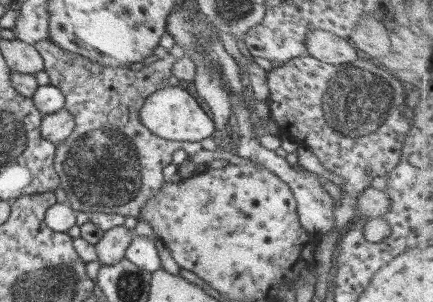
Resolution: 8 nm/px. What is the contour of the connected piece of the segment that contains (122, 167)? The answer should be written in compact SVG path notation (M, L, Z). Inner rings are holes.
M48 40L35 42L32 46L40 54L43 62L42 70L49 78L48 84L55 86L63 94L64 109L74 120L71 134L56 144L52 161L52 168L58 175L59 187L65 192L66 204L76 212L121 214L121 216L133 216L138 220L141 206L146 204L151 196L155 196L161 184L165 182L162 169L171 164L175 141L167 142L155 136L139 122L137 114L143 102L153 92L168 86L167 78L172 75L172 67L176 59L168 53L163 59L153 62L147 68L133 72L127 67L103 67L76 54L63 53Z

